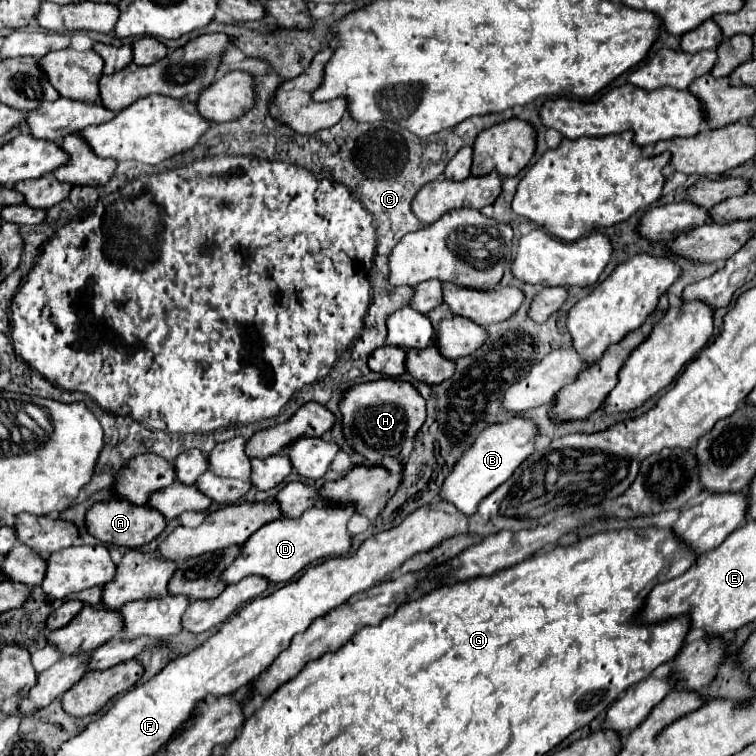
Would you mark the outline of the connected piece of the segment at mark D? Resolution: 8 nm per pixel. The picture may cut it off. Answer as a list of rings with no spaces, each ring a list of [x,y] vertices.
[[[321,505],[311,507],[297,519],[275,519],[263,525],[245,541],[237,559],[221,573],[221,581],[225,581],[225,585],[233,585],[243,577],[257,575],[267,579],[269,585],[279,585],[291,581],[301,569],[317,559],[347,555],[351,549],[347,521],[353,513],[353,505]]]

